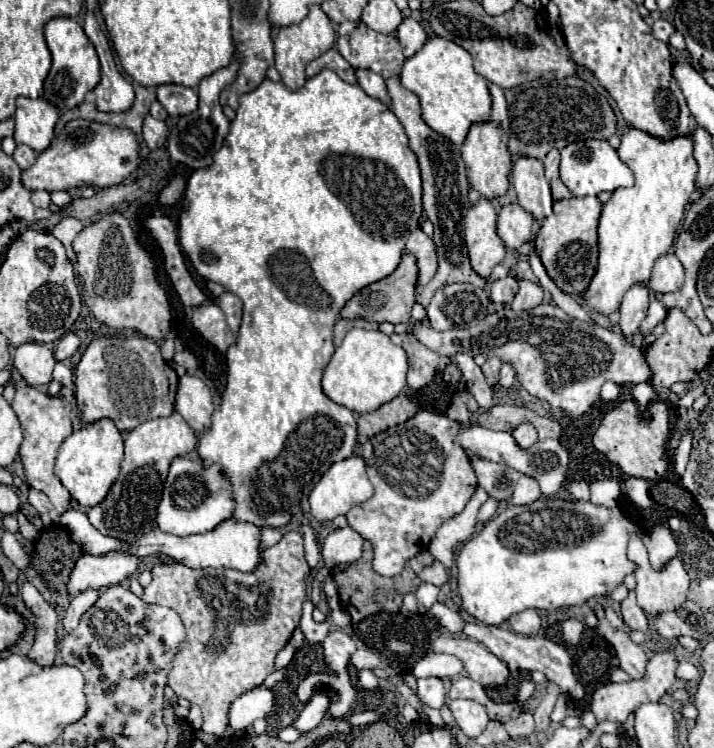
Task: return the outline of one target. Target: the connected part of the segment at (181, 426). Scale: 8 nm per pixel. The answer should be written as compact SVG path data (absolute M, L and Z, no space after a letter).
M174 411L170 417L152 419L136 429L132 429L124 439L124 461L120 467L120 477L104 497L104 501L96 507L90 507L88 519L90 523L108 537L122 539L132 543L132 539L140 539L148 531L156 529L156 507L160 503L160 491L164 479L168 475L170 461L174 457L186 455L196 447L198 439L194 431L186 425L186 421Z

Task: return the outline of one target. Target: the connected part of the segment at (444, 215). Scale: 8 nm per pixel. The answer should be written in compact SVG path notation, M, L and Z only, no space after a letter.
M392 77L386 81L388 85L388 93L392 97L392 113L398 117L398 121L402 123L402 127L406 129L406 135L410 139L410 149L414 151L418 165L420 165L420 173L422 173L422 199L424 199L424 211L428 215L428 219L434 223L434 243L438 247L438 255L440 255L440 267L436 277L420 289L418 293L418 303L426 309L434 291L444 287L446 283L454 283L454 281L464 281L464 283L472 283L476 287L484 287L486 279L476 275L476 271L472 271L470 259L468 259L468 249L464 243L464 215L468 209L468 177L466 177L466 167L464 161L460 157L460 147L450 143L446 137L438 135L436 131L432 131L424 119L422 119L422 111L420 111L420 103L418 97L406 89L402 89L400 79Z

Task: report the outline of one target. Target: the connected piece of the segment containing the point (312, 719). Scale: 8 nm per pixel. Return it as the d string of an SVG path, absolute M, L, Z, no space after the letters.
M316 693L312 695L312 699L306 703L306 707L302 709L302 713L298 715L298 719L292 723L296 729L300 731L310 731L314 727L320 725L320 721L328 715L328 708L330 704L330 699L322 693Z

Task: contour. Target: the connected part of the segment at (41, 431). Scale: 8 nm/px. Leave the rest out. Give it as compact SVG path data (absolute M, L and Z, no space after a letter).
M26 385L16 391L16 397L12 401L12 409L16 411L16 415L20 417L22 427L24 427L24 441L20 445L20 459L24 463L26 483L32 489L46 493L48 499L52 501L54 509L58 513L64 513L70 503L70 493L60 483L60 479L54 475L54 461L56 461L56 453L58 453L60 443L72 433L72 421L70 421L66 403L58 395L50 397L44 391L38 391L38 389Z

